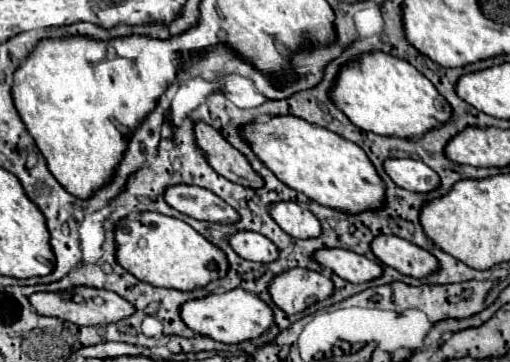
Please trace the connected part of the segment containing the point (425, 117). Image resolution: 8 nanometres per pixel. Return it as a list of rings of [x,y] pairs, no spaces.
[[[382,51],[366,53],[344,65],[330,95],[336,107],[340,107],[340,111],[344,111],[356,127],[386,137],[420,139],[452,117],[452,107],[430,79],[426,79],[408,61],[396,59]]]

